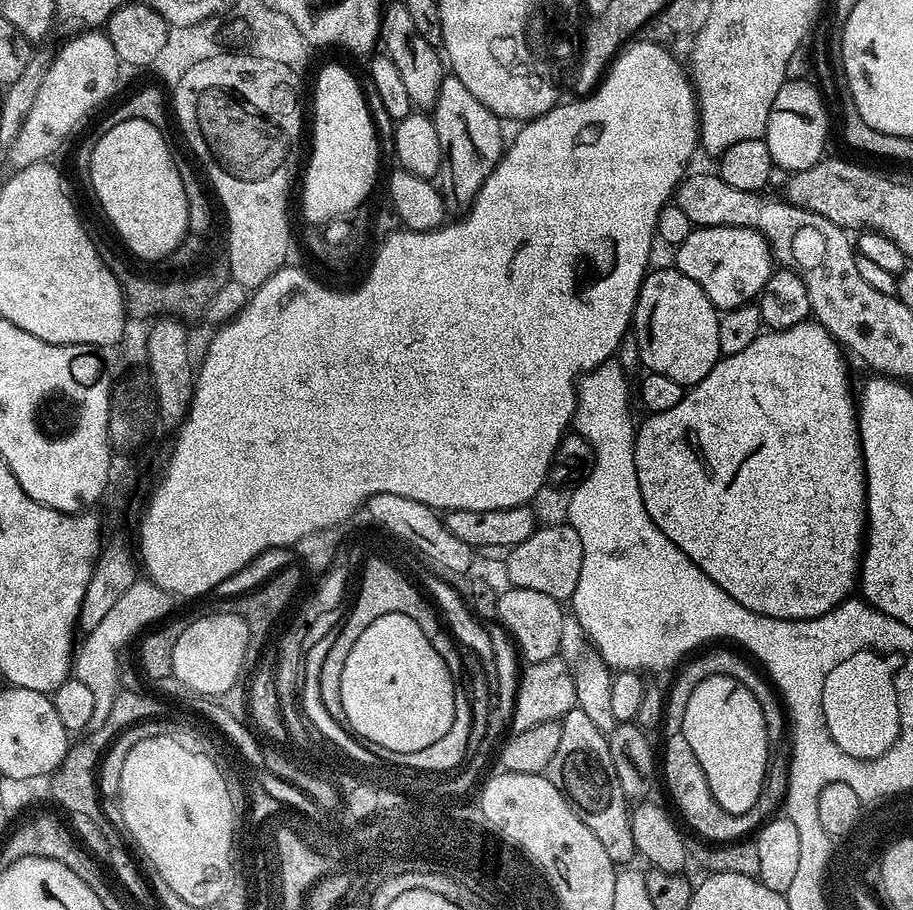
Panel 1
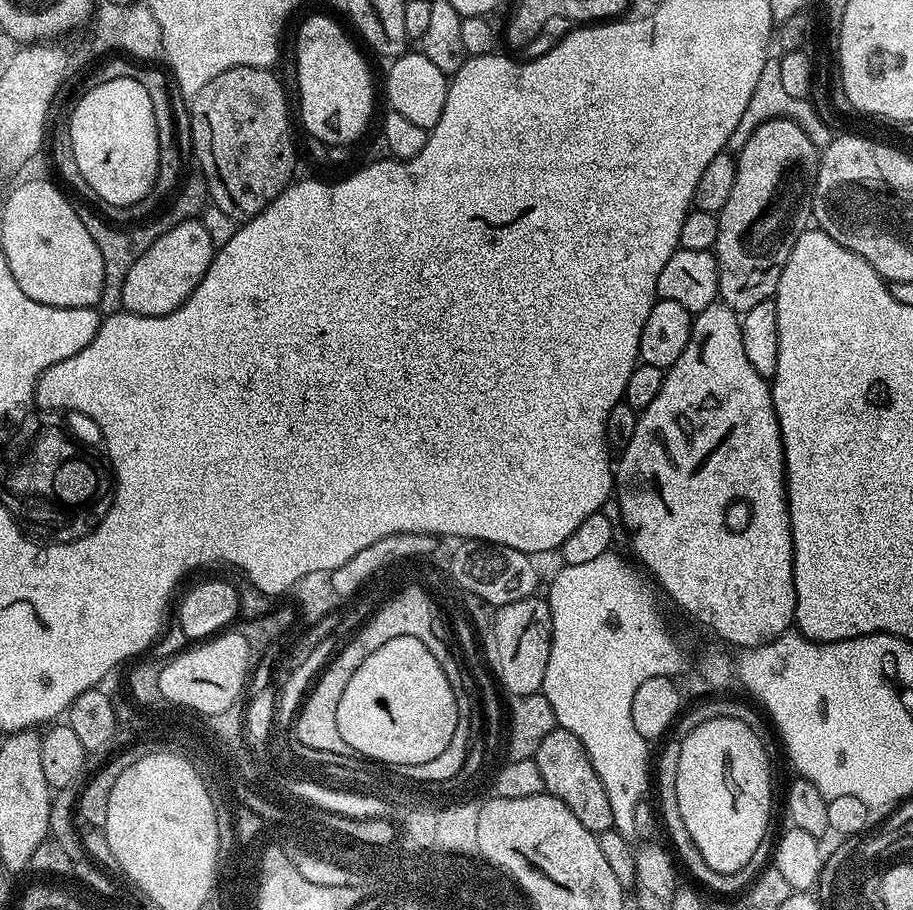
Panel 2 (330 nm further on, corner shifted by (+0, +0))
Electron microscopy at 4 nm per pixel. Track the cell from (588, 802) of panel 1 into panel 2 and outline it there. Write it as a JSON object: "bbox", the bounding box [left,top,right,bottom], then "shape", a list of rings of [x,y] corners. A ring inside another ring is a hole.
{"bbox":[535,727,614,834],"shape":[[[556,727],[553,732],[542,738],[542,746],[538,746],[535,757],[538,770],[542,774],[544,791],[549,796],[558,798],[586,826],[586,830],[597,834],[613,831],[614,810],[610,810],[610,798],[606,798],[606,786],[602,786],[602,778],[598,778],[598,770],[590,762],[586,754],[586,746],[570,734],[570,730]]]}

